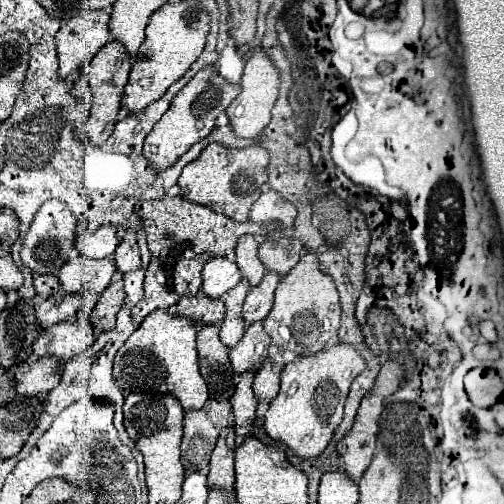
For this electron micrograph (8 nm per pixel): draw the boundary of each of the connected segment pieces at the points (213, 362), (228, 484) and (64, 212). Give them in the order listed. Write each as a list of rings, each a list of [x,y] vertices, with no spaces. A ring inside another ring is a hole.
[[[204,325],[198,329],[200,371],[208,383],[210,397],[228,401],[234,393],[234,373],[228,359],[228,347],[218,337],[218,325]]]
[[[228,425],[222,429],[218,443],[212,451],[210,459],[210,473],[208,473],[208,485],[210,489],[222,489],[232,491],[234,489],[234,425]]]
[[[60,199],[46,201],[38,209],[38,213],[36,213],[28,233],[26,233],[26,239],[24,239],[24,245],[22,245],[22,253],[20,253],[24,265],[30,267],[30,271],[34,275],[58,273],[60,267],[64,265],[64,261],[68,261],[68,255],[70,255],[70,251],[76,245],[76,227],[78,227],[78,221],[70,213],[66,201],[60,201]]]

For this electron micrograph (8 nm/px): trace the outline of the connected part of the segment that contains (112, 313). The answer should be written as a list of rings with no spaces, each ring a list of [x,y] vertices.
[[[116,277],[100,295],[94,311],[92,311],[92,323],[96,335],[102,331],[110,331],[116,325],[116,313],[120,311],[120,305],[124,303],[124,287],[122,279]]]

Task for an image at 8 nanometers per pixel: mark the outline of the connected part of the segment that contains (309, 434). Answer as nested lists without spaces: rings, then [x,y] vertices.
[[[336,343],[328,349],[322,349],[320,353],[314,353],[310,357],[296,357],[294,361],[286,363],[282,369],[282,385],[280,393],[270,401],[270,409],[264,417],[264,429],[274,441],[282,441],[288,445],[294,453],[298,453],[302,459],[314,459],[318,457],[326,445],[330,443],[334,429],[342,421],[344,413],[344,401],[350,389],[350,383],[366,369],[366,361],[360,357],[360,353],[348,345],[348,343]]]

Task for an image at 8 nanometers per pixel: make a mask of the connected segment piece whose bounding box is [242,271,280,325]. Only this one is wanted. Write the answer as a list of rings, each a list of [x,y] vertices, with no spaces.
[[[268,271],[264,275],[264,279],[260,281],[260,285],[250,289],[246,303],[242,307],[242,315],[244,315],[246,325],[250,325],[252,321],[266,319],[266,315],[270,313],[272,303],[274,303],[274,291],[276,291],[278,281],[280,281],[280,275],[274,271]]]

